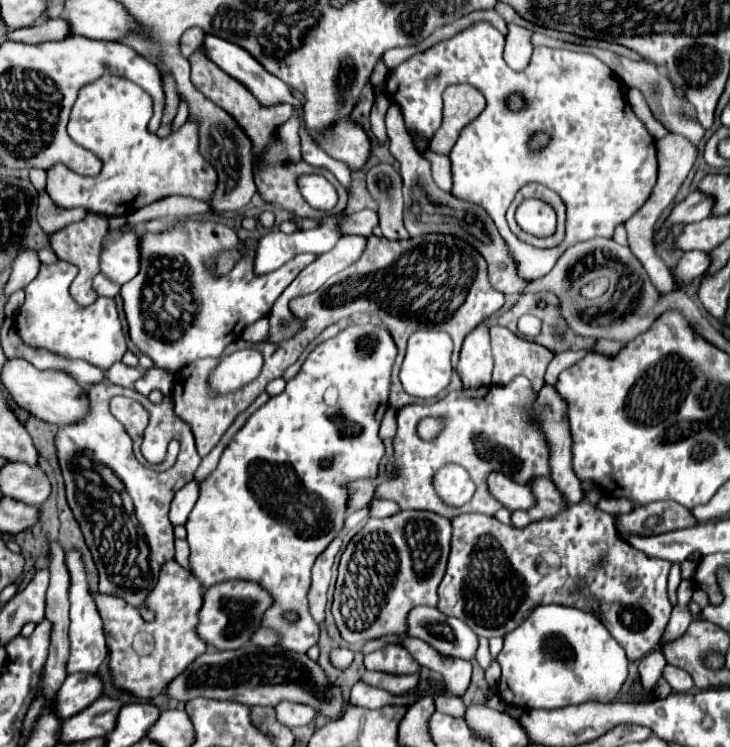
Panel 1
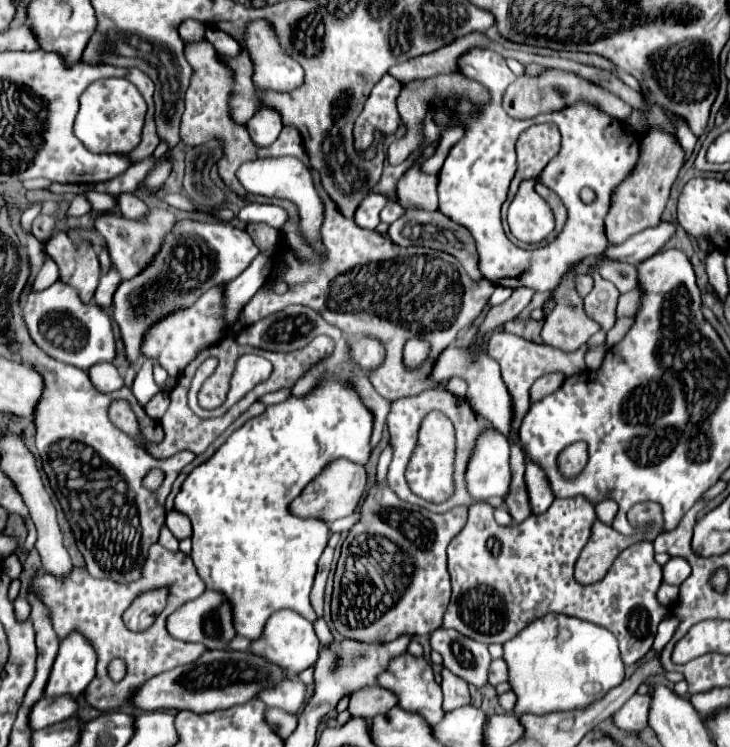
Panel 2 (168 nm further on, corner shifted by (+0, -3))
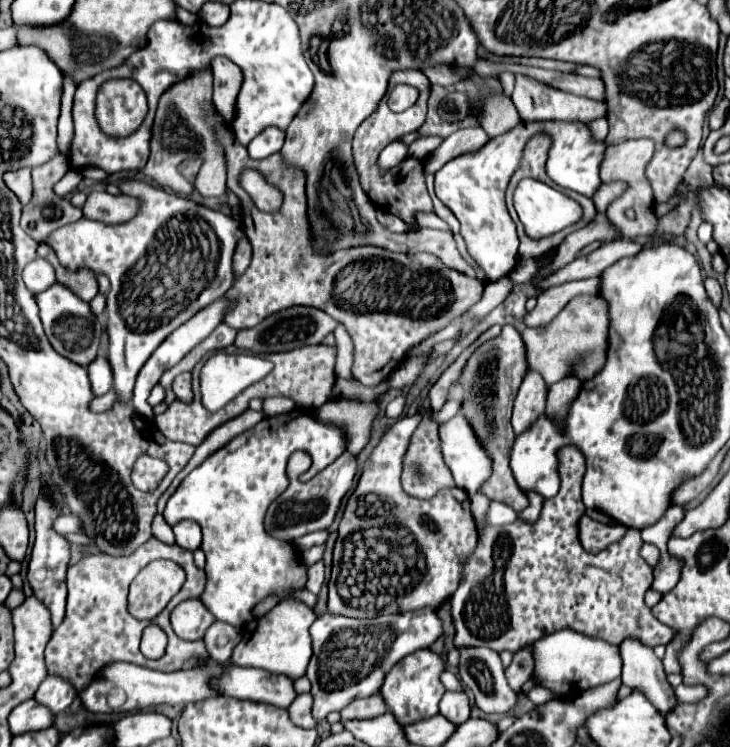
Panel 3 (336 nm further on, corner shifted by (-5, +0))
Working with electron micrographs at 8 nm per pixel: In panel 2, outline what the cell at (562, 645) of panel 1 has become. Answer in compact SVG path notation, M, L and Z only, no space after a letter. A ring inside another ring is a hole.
M558 613L540 617L540 621L534 621L524 633L508 641L504 661L508 665L508 683L518 697L516 715L584 709L584 705L592 705L592 701L598 701L608 689L624 681L624 661L616 637L604 627Z

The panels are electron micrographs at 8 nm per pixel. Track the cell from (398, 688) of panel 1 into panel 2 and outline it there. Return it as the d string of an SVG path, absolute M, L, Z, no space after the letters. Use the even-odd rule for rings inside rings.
M368 685L368 689L358 689L350 697L348 711L354 717L372 719L372 717L376 717L380 713L388 713L396 703L398 703L398 699L394 697L392 691L388 691L388 689L380 687L380 685Z

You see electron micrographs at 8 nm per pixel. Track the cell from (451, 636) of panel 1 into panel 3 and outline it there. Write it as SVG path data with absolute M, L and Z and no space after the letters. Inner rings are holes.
M461 648L461 660L459 660L459 676L465 684L475 694L475 704L485 712L485 714L507 714L515 708L519 694L511 690L505 678L505 670L501 664L501 658L497 652L489 648Z

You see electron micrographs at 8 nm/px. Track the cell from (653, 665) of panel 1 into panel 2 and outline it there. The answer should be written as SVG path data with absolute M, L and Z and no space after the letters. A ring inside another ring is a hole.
M634 693L622 709L614 715L614 723L626 731L642 731L648 725L648 713L650 713L650 695Z

